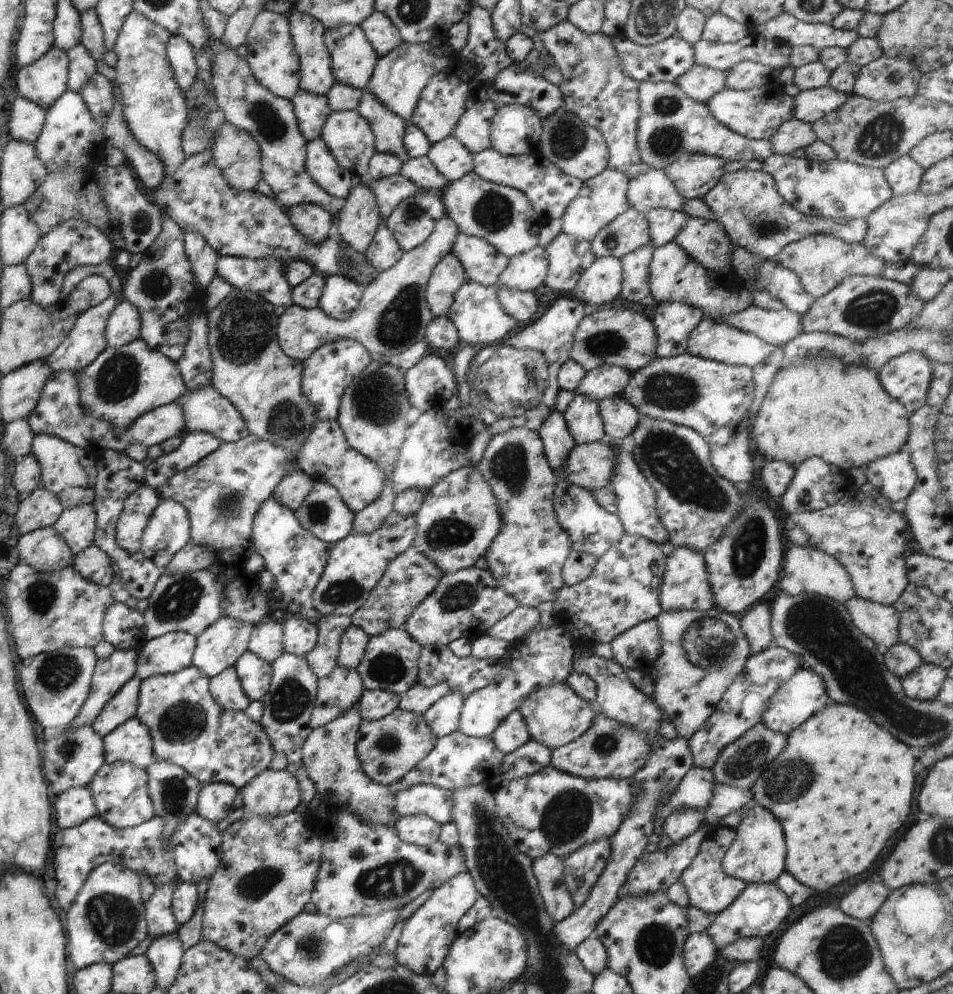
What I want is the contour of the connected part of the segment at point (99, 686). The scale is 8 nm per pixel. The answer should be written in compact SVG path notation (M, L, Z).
M120 649L113 651L110 656L97 661L92 678L91 687L85 703L80 712L72 720L70 726L75 729L83 726L91 726L94 719L100 714L104 705L124 686L134 675L137 669L137 658L139 649Z

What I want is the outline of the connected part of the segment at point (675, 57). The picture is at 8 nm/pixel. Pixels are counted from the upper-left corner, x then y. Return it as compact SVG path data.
M623 32L610 38L623 62L624 72L639 83L642 81L674 83L679 76L695 65L693 45L676 35L648 46L628 40Z

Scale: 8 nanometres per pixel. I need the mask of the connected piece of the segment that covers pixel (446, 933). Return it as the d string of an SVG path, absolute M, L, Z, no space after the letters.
M458 873L436 887L431 897L404 924L394 951L396 962L419 975L433 974L443 966L453 940L458 935L458 921L470 910L481 894L476 890L470 873Z

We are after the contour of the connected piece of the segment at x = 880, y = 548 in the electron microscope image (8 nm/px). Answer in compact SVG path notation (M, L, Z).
M867 482L854 494L854 498L850 502L846 502L846 504L836 503L817 511L788 515L782 531L785 545L814 547L816 550L829 554L848 571L858 597L881 605L893 606L909 583L906 574L904 550L906 550L909 541L913 537L905 516L896 512L891 504L889 500L882 497L880 492Z

